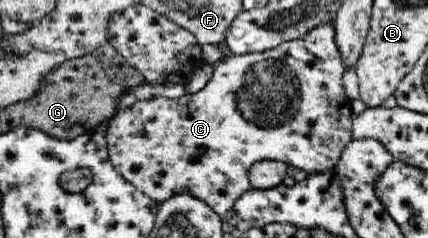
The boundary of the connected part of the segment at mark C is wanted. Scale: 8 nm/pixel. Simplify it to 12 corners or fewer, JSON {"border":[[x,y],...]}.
{"border":[[333,22],[226,53],[119,111],[109,158],[220,216],[249,170],[333,171],[352,101]]}

